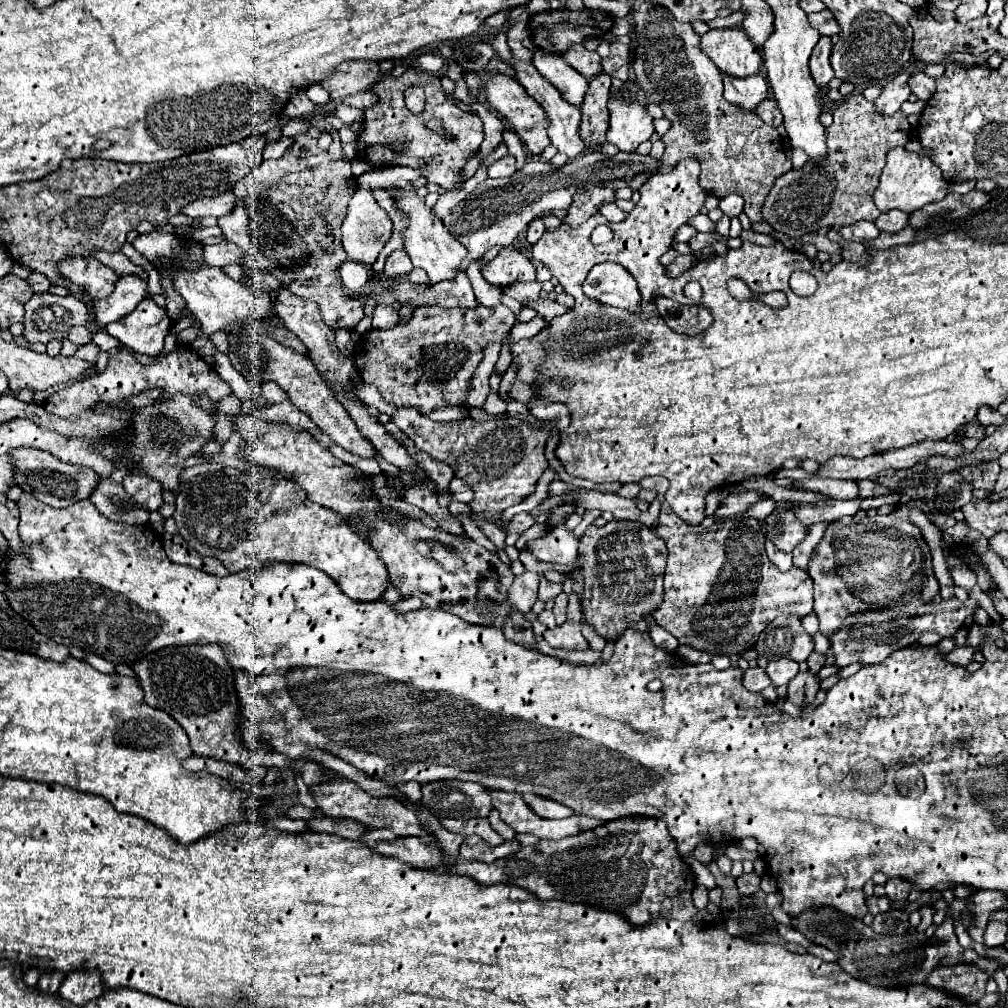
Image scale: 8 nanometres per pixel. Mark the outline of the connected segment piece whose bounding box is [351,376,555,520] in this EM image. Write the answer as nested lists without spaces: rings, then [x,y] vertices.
[[[351,376],[351,380],[359,382],[355,392],[363,404],[375,406],[379,412],[387,414],[417,444],[419,450],[449,464],[455,476],[471,486],[475,494],[469,502],[471,520],[489,520],[501,514],[505,508],[521,502],[527,494],[533,492],[535,482],[547,468],[543,450],[551,430],[555,430],[555,420],[543,420],[541,426],[533,426],[531,422],[519,418],[485,422],[463,418],[457,422],[433,422],[431,418],[419,414],[415,408],[395,408],[385,404],[379,390],[375,386],[363,384],[357,376]]]

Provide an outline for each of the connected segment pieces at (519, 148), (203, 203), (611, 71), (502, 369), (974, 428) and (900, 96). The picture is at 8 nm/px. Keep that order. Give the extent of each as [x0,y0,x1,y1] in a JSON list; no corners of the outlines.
[[503,128,527,170],[181,192,237,218],[602,42,631,82],[495,333,512,375],[959,418,983,440],[873,74,911,116]]

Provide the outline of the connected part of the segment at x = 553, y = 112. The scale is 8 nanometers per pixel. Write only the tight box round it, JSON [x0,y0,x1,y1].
[513,58,585,160]

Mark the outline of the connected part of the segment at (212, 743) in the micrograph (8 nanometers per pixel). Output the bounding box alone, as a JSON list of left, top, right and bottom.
[131,646,281,768]

